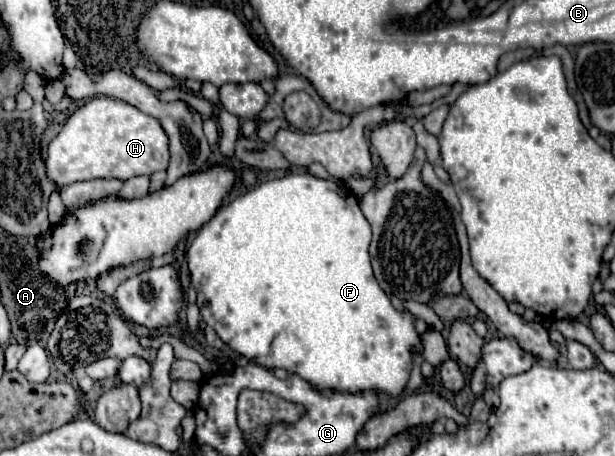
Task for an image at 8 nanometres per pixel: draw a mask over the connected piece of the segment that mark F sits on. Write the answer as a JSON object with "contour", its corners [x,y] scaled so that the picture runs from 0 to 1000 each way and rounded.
{"contour":[[[473,375],[460,388],[428,397],[421,406],[415,406],[405,423],[382,432],[376,445],[363,450],[350,467],[350,476],[320,507],[311,542],[304,546],[304,581],[307,581],[307,599],[311,599],[311,625],[320,638],[320,669],[324,669],[327,695],[337,704],[337,713],[343,713],[353,726],[353,735],[363,743],[363,752],[369,761],[376,761],[382,774],[405,783],[408,796],[421,796],[434,809],[460,805],[470,818],[489,822],[502,840],[515,844],[519,853],[551,853],[551,857],[613,853],[616,862],[646,866],[646,862],[652,862],[652,853],[659,849],[659,840],[665,831],[668,770],[685,765],[685,743],[672,717],[675,700],[665,686],[652,691],[636,669],[636,660],[623,643],[623,634],[613,625],[607,594],[603,594],[600,555],[597,555],[597,542],[603,529],[600,489],[580,450],[580,428],[574,428],[571,419],[567,419],[567,428],[558,428],[554,414],[558,414],[558,406],[545,401],[541,393],[519,393],[519,388],[502,384],[502,379]]]}

